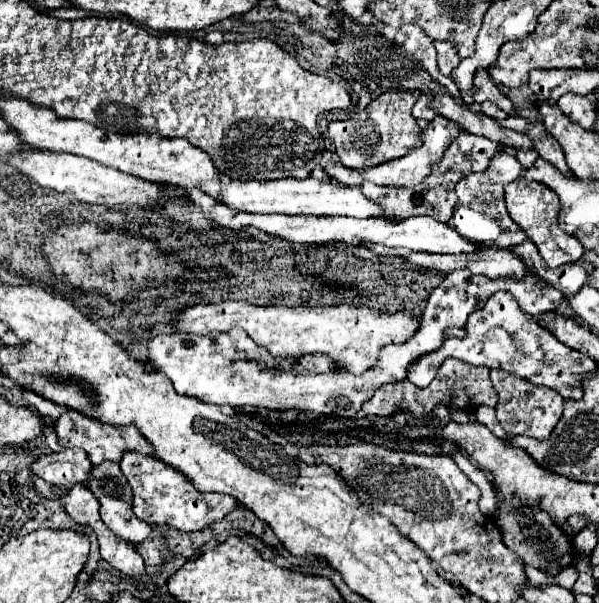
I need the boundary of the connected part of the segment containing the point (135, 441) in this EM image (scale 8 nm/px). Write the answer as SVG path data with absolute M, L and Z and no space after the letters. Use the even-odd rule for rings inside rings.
M66 410L62 412L62 416L56 420L54 424L54 430L56 430L56 436L58 436L58 442L60 446L64 448L82 448L90 462L94 466L102 464L102 462L114 462L114 464L120 464L122 456L126 452L138 452L138 454L146 454L146 456L154 456L154 448L150 442L146 442L146 438L134 428L134 426L110 426L110 424L104 424L100 420L94 420L94 418L88 418L76 410Z

